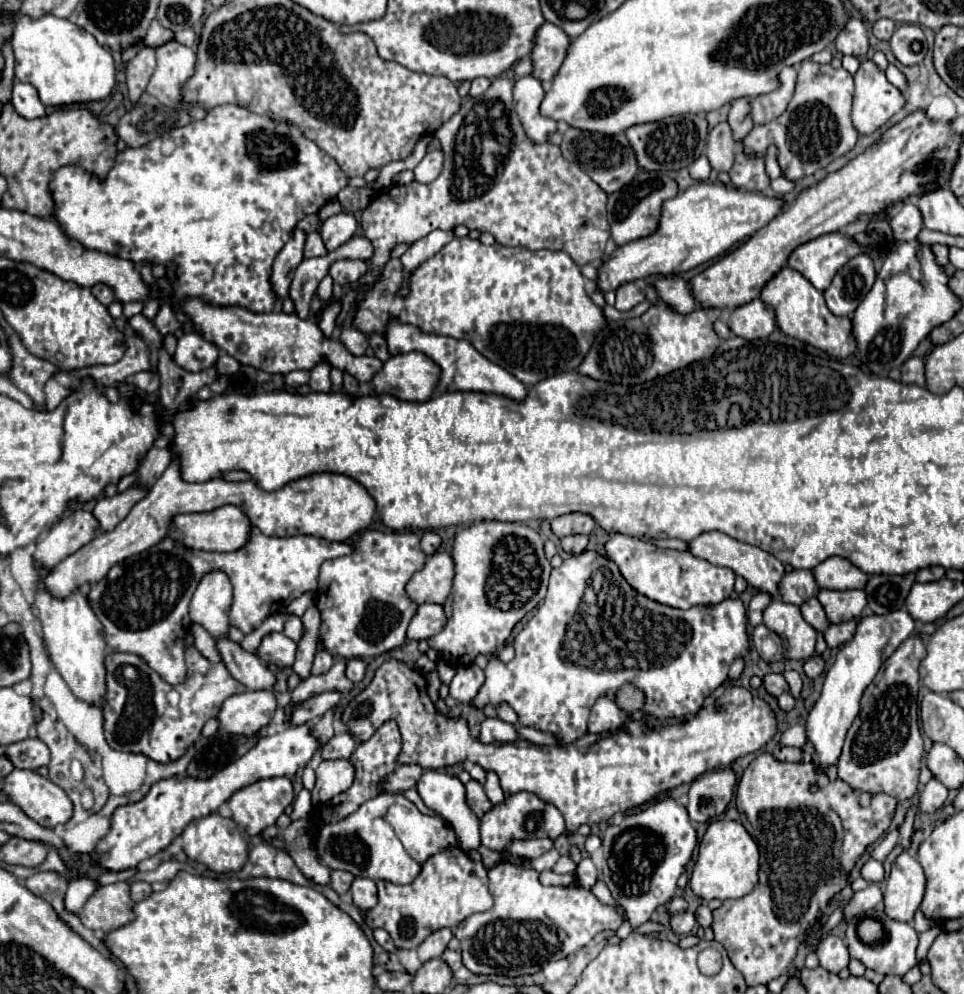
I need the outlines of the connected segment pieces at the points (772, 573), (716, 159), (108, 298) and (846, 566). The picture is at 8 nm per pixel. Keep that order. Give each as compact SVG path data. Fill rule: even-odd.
M708 531L708 533L702 533L702 535L694 537L692 541L688 541L688 551L694 557L710 561L712 565L730 567L736 575L742 575L748 581L748 585L756 587L758 591L768 591L774 597L778 595L778 583L784 575L784 565L772 553L768 553L760 547L736 541L736 539L732 539L732 537L728 537L726 533L720 533L720 531Z
M722 121L714 129L710 129L706 155L708 155L712 169L716 169L718 173L730 171L730 167L734 163L734 149L736 149L736 141L734 141L732 129L726 121Z
M96 283L96 285L92 285L92 295L102 303L102 305L110 305L116 297L114 297L114 291L112 291L112 287L108 287L108 285L104 285L104 283Z
M828 557L812 569L820 589L864 589L868 575L844 557Z

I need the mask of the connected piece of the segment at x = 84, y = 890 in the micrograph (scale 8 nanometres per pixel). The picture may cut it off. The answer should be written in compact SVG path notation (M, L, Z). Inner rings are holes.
M76 875L74 879L70 879L68 883L68 891L66 891L66 909L72 913L78 913L84 907L84 901L88 901L88 897L92 897L92 893L98 889L98 881L90 879L86 875Z

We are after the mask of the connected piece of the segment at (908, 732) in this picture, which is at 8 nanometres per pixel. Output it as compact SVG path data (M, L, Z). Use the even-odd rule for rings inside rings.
M912 633L880 667L876 679L866 687L860 713L848 729L842 755L838 759L838 777L856 791L888 793L898 801L908 801L918 791L920 759L924 755L918 731L918 665L926 657L926 639Z

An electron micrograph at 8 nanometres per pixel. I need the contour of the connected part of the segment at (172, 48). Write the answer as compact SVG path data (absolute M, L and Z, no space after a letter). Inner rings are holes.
M172 39L156 47L156 61L156 71L150 77L146 91L164 105L186 109L194 119L204 119L206 111L202 107L186 107L182 103L182 85L194 73L194 49Z

